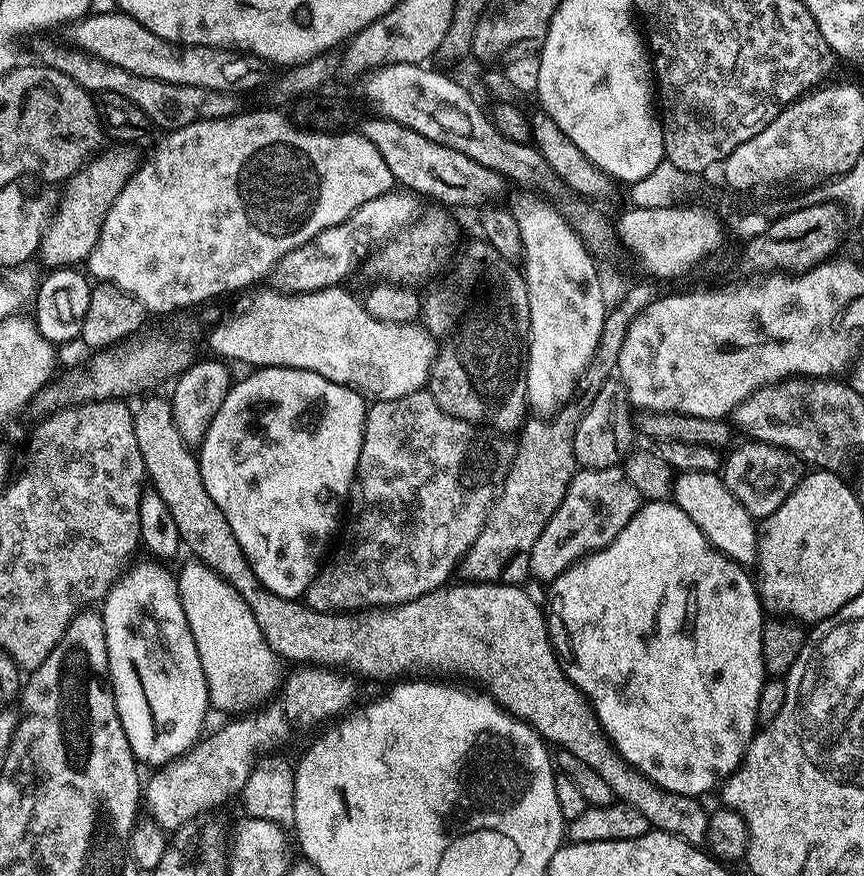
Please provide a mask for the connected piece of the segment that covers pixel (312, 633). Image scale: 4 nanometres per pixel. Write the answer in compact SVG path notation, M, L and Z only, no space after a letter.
M156 394L145 395L143 397L143 399L141 399L141 400L144 400L144 399L145 400L142 401L140 405L138 405L138 406L135 405L134 415L132 418L132 421L134 422L134 438L138 438L138 450L142 450L142 458L144 459L144 470L145 470L147 479L150 481L151 491L158 493L158 495L162 498L162 502L166 502L166 506L170 510L170 515L172 515L172 517L174 518L174 522L178 526L178 534L180 535L181 545L183 545L183 547L185 549L187 549L187 551L189 548L189 550L192 551L194 555L196 555L193 557L195 557L195 559L197 561L199 561L199 563L206 565L210 570L216 572L217 575L219 575L221 577L221 579L225 580L225 582L227 582L230 586L232 586L234 588L234 590L236 590L238 592L238 594L242 598L242 602L246 602L246 606L248 606L250 608L250 614L254 614L254 622L256 622L258 624L258 626L260 627L260 629L262 630L262 634L264 635L264 640L266 641L266 643L268 643L268 645L271 646L273 653L275 653L275 655L277 657L279 657L279 659L281 661L293 660L293 662L294 662L293 665L296 665L296 666L304 666L304 665L309 664L312 666L341 666L343 669L346 669L346 670L352 670L352 669L348 669L348 668L354 668L356 671L361 672L362 675L369 676L369 678L372 680L388 680L389 679L388 681L391 681L393 678L403 677L405 674L415 673L415 672L412 672L415 670L415 668L438 668L442 672L461 672L462 675L470 676L472 679L478 680L480 683L484 684L484 685L482 685L483 691L485 693L487 693L487 695L491 696L492 699L495 700L496 703L499 704L500 707L503 708L505 712L509 712L511 714L511 716L517 716L517 718L519 718L519 720L524 721L525 724L529 724L531 726L531 728L533 728L533 730L535 730L536 733L538 733L538 735L544 737L545 741L547 741L547 743L549 745L555 746L555 744L560 744L560 745L556 745L556 746L559 746L561 749L563 749L563 751L569 752L570 754L574 754L574 758L578 758L582 762L586 762L586 766L590 766L593 770L595 770L595 772L598 773L598 775L600 775L604 781L606 781L606 786L610 786L610 790L612 791L613 797L615 797L615 799L617 801L619 801L619 803L629 804L630 806L634 806L634 810L640 811L640 813L646 817L646 819L649 822L649 825L651 825L651 827L653 829L655 829L655 831L665 832L666 834L674 834L678 838L682 838L683 840L685 840L686 843L695 844L697 846L703 845L705 843L705 841L707 841L707 839L708 839L708 818L709 818L710 812L709 812L709 809L706 810L703 808L702 805L700 805L703 803L701 803L701 801L699 799L697 799L697 797L683 796L682 794L674 794L673 792L664 791L663 788L656 787L656 785L653 784L651 780L648 780L647 777L645 777L643 775L643 773L639 772L639 770L637 768L634 768L634 767L632 767L632 765L626 763L626 761L620 757L619 752L617 752L616 749L612 747L612 742L611 742L611 740L608 739L607 736L605 736L604 729L600 727L600 723L598 722L598 720L596 718L596 714L595 714L595 712L593 712L591 705L588 703L587 700L584 699L583 696L580 695L580 691L577 690L576 685L573 684L572 681L568 679L568 673L566 671L565 665L562 663L562 660L561 660L561 664L560 664L559 658L556 657L556 652L554 649L552 649L552 636L550 633L548 633L547 622L544 621L543 610L540 609L539 606L536 605L534 601L532 601L532 596L530 593L523 592L523 590L522 590L523 587L521 587L520 584L505 584L503 582L464 582L464 585L462 585L461 588L456 588L453 590L453 592L448 592L449 590L437 590L434 592L427 592L426 595L419 596L418 599L411 600L411 602L408 604L402 604L402 605L400 605L399 608L385 608L383 610L378 610L378 611L372 610L372 611L369 611L367 614L335 614L333 612L316 612L316 611L314 611L314 609L308 607L307 603L301 602L299 599L287 600L286 598L282 598L278 594L274 594L271 590L269 590L269 588L264 588L262 586L262 582L254 574L254 570L250 566L250 562L246 558L246 554L242 554L242 546L238 546L238 538L234 538L234 530L230 530L230 522L226 522L226 514L222 514L222 510L218 510L218 502L214 502L214 498L210 498L210 494L206 494L206 486L202 482L202 474L200 473L200 462L199 462L197 453L195 451L193 451L193 449L190 447L190 445L185 442L185 440L182 438L182 434L178 434L178 426L174 422L174 410L172 409L171 399L164 397L164 400L163 400L163 398L160 396L152 396L152 395L156 395Z

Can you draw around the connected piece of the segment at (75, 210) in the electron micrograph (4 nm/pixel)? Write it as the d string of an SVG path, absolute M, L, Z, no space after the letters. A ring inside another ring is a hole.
M116 150L101 153L95 160L89 161L80 168L63 185L64 202L49 221L48 228L40 243L39 257L44 258L49 269L67 268L87 261L88 255L98 242L98 234L102 230L102 222L114 206L114 198L122 190L128 179L136 172L137 161L132 161L131 151Z

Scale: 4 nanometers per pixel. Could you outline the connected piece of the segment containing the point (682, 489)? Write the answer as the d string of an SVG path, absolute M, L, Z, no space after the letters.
M682 472L674 480L674 503L702 530L702 534L724 556L741 566L755 565L757 521L745 510L742 502L730 494L723 479L714 472Z

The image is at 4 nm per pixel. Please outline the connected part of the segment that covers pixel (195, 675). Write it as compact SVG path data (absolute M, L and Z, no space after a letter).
M133 563L113 583L102 601L108 674L116 696L118 718L137 761L141 765L168 766L191 751L201 739L210 705L206 674L198 658L198 646L194 646L194 634L190 634L190 626L186 622L186 610L182 610L177 577L173 573L171 576L161 563L147 563Z

